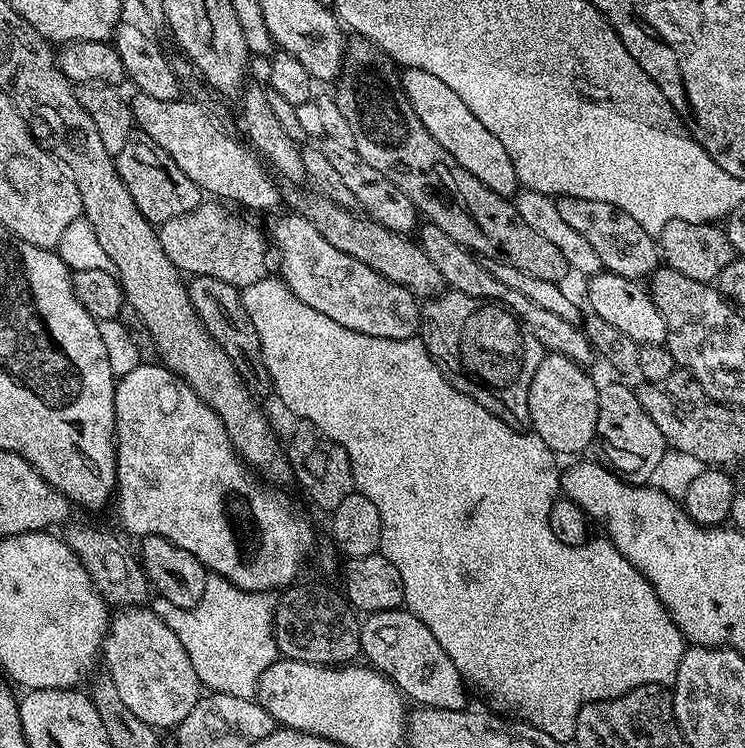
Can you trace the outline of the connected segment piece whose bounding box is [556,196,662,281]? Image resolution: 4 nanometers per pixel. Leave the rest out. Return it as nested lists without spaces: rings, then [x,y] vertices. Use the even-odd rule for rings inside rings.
[[[562,196],[556,200],[558,214],[568,225],[578,230],[600,259],[600,267],[603,271],[613,272],[622,278],[643,281],[651,277],[657,268],[661,267],[662,257],[658,247],[657,237],[646,234],[626,210],[614,206],[610,202],[594,202],[594,198],[574,198],[573,196]]]

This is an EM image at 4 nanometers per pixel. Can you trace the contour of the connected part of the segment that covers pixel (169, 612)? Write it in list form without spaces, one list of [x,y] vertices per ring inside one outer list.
[[[209,575],[206,582],[206,590],[202,590],[202,598],[198,606],[193,608],[179,608],[166,598],[156,596],[151,601],[152,611],[178,634],[178,642],[186,649],[186,655],[190,658],[190,666],[194,666],[194,674],[198,674],[201,685],[213,692],[225,692],[234,694],[238,698],[253,699],[256,694],[256,684],[261,674],[278,659],[276,639],[272,633],[272,610],[274,600],[266,592],[247,592],[238,586],[234,586],[224,576]]]

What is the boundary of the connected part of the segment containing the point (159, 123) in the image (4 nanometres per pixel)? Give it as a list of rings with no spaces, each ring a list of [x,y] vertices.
[[[136,92],[133,97],[130,103],[135,127],[143,135],[158,142],[158,146],[162,146],[162,150],[166,150],[166,154],[174,158],[178,170],[182,170],[182,174],[186,174],[186,178],[190,178],[190,182],[194,182],[201,193],[208,195],[209,192],[212,195],[209,197],[217,201],[227,202],[241,209],[253,208],[256,212],[268,212],[282,204],[281,185],[261,162],[257,153],[243,143],[240,145],[234,137],[227,136],[208,117],[208,112],[202,105],[187,98],[161,102],[158,98],[150,98],[150,94],[141,92]]]

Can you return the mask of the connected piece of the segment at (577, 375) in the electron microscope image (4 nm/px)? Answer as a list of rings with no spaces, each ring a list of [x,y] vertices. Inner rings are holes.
[[[554,352],[544,355],[530,382],[531,431],[561,457],[587,453],[584,451],[596,440],[600,388],[584,372],[587,371],[575,360]]]

